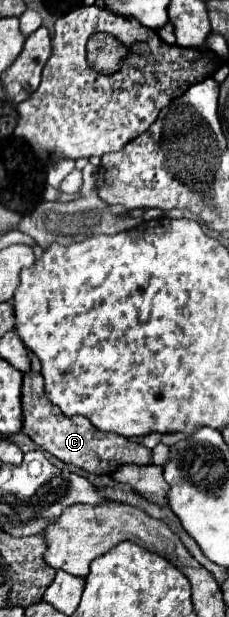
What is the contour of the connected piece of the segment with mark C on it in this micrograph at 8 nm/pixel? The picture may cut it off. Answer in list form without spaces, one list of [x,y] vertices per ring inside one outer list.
[[[29,371],[23,375],[21,407],[23,407],[21,431],[63,463],[71,463],[89,473],[111,473],[113,469],[127,463],[137,463],[137,465],[151,463],[151,449],[143,447],[141,443],[131,443],[125,437],[119,437],[117,433],[103,433],[95,429],[93,423],[87,421],[87,417],[65,417],[59,407],[47,401],[43,389],[43,377],[39,373]]]

